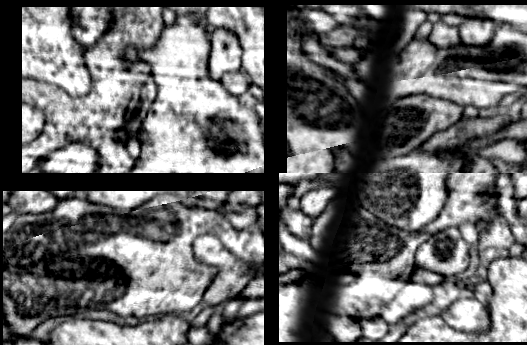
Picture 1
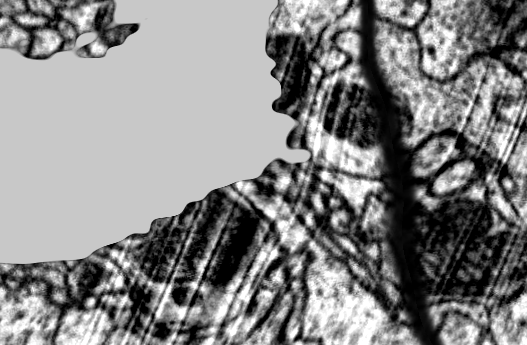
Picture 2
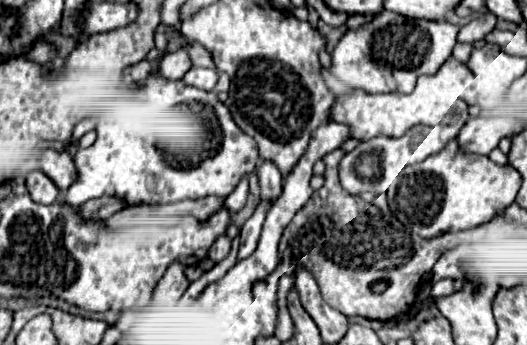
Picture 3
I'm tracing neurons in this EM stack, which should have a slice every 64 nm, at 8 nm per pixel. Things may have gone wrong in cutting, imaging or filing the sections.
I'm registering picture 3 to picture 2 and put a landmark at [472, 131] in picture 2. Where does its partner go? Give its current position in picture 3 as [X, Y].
[23, 142]

